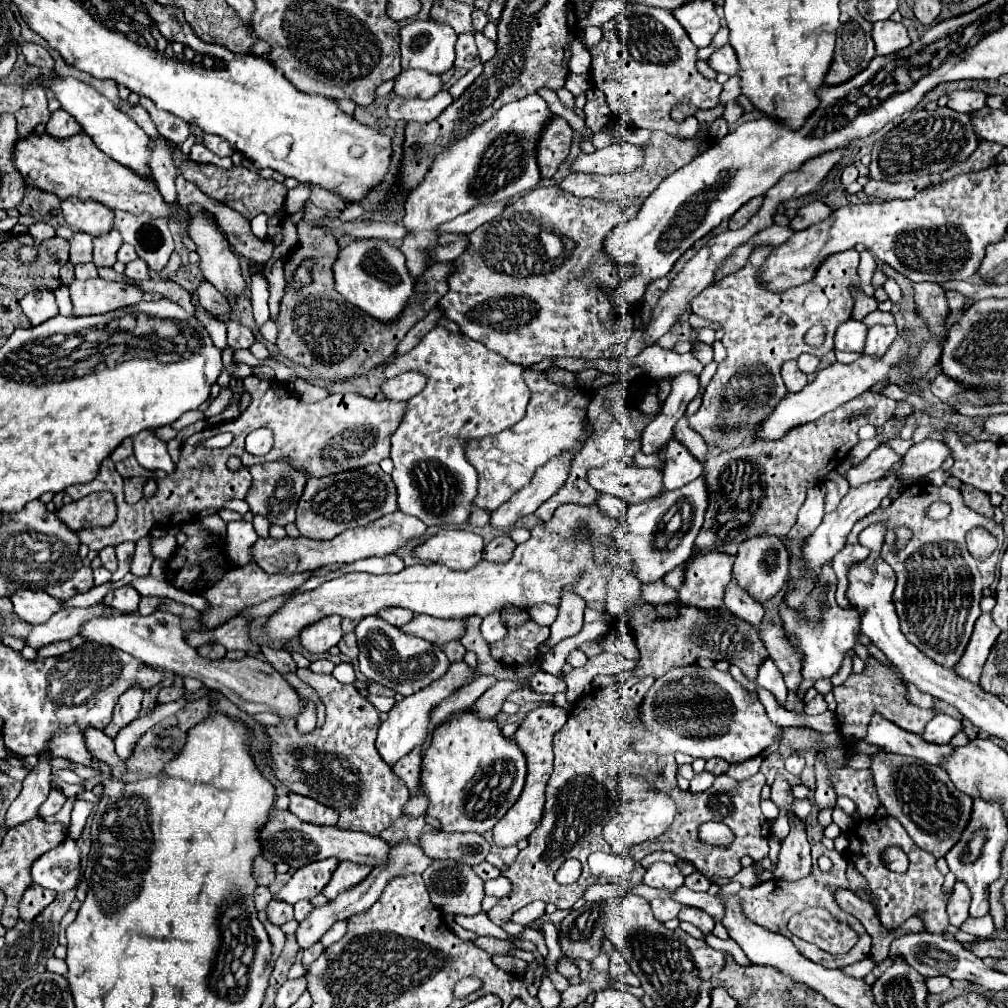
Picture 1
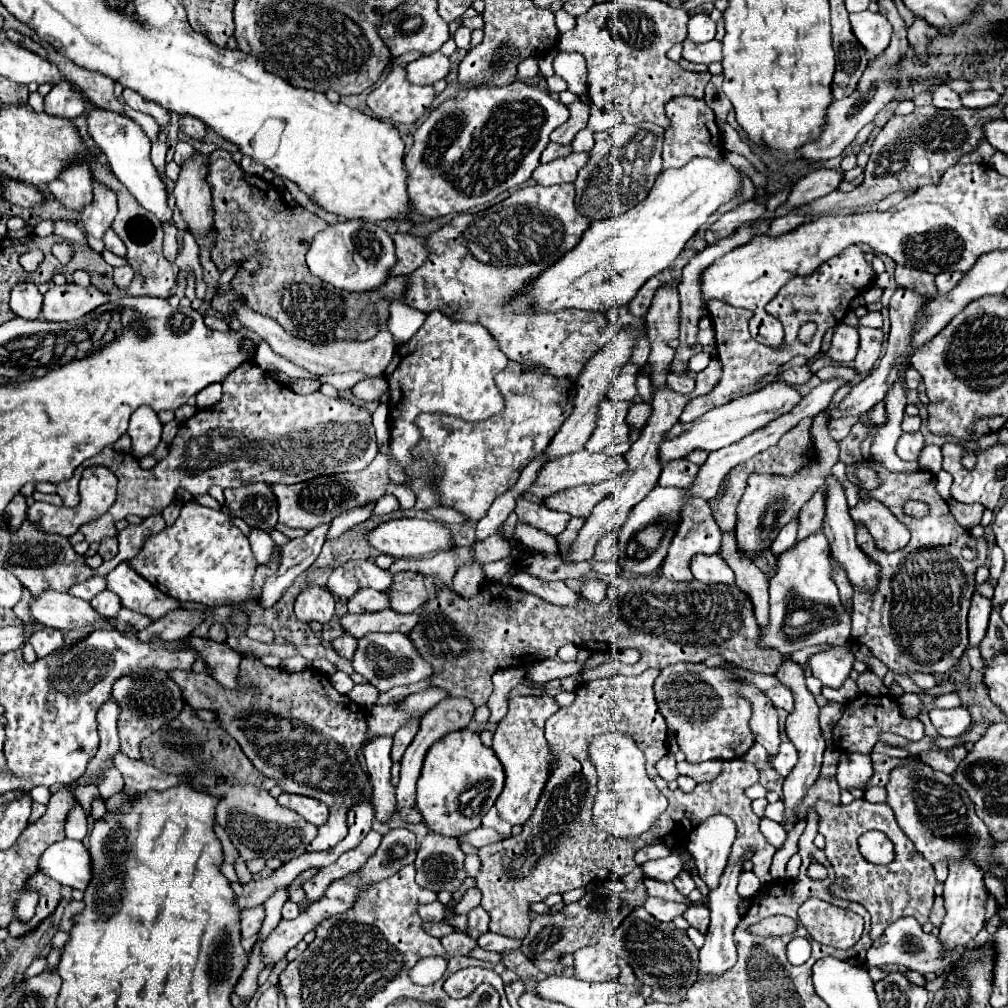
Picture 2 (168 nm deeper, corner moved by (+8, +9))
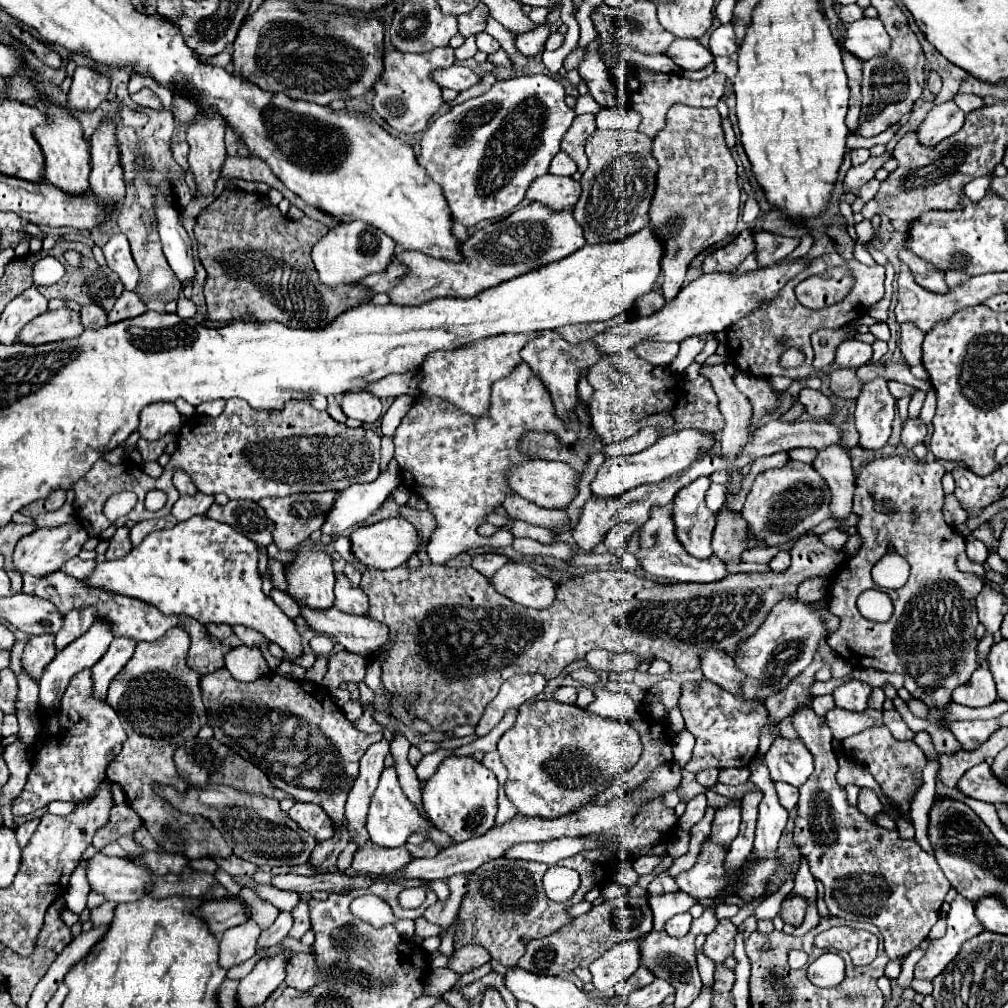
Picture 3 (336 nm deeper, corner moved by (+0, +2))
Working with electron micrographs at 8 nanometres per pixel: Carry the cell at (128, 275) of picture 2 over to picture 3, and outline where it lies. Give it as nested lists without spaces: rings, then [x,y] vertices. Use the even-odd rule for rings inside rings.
[[[123,291],[123,295],[117,299],[113,311],[109,313],[107,321],[109,323],[115,323],[115,321],[123,321],[123,319],[131,319],[131,317],[137,317],[141,313],[145,313],[145,305],[143,301],[137,297],[135,291]]]

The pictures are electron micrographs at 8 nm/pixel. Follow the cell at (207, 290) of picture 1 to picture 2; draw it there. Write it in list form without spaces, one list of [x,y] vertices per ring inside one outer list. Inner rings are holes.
[[[239,300],[239,304],[235,304],[235,312],[231,312],[231,316],[235,316],[245,328],[253,330],[257,336],[261,336],[277,354],[285,356],[287,360],[295,362],[297,366],[305,368],[311,374],[337,374],[337,372],[349,372],[349,370],[357,370],[363,372],[365,376],[381,376],[387,368],[387,364],[393,360],[393,352],[395,352],[395,340],[393,334],[389,330],[381,330],[375,338],[367,340],[367,342],[333,342],[333,344],[311,344],[307,340],[295,338],[289,332],[283,332],[283,328],[257,312],[251,312],[251,308],[247,308],[247,304],[243,304],[243,300]]]

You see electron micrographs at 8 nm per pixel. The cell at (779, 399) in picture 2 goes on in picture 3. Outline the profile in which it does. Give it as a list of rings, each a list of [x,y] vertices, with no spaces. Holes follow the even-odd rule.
[[[683,429],[679,433],[665,435],[657,439],[651,447],[643,449],[641,453],[629,455],[629,457],[613,457],[605,459],[603,465],[597,471],[597,477],[591,481],[591,495],[595,499],[615,499],[619,495],[625,495],[629,489],[635,489],[645,483],[659,483],[667,479],[669,475],[687,469],[697,455],[703,455],[715,447],[717,439],[711,433],[701,433],[695,429]]]

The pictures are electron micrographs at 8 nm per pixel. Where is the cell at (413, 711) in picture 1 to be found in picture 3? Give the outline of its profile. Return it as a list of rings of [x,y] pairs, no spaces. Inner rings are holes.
[[[385,769],[381,773],[381,781],[379,781],[379,787],[375,789],[375,795],[371,799],[371,805],[369,805],[369,813],[367,813],[367,833],[369,833],[369,839],[373,843],[377,843],[379,847],[401,847],[405,845],[407,837],[411,833],[423,833],[431,843],[435,843],[439,849],[447,849],[451,845],[455,845],[455,841],[435,829],[421,813],[419,809],[415,807],[415,803],[411,803],[407,799],[407,795],[403,795],[401,787],[399,787],[399,781],[397,781],[397,773],[393,769]]]

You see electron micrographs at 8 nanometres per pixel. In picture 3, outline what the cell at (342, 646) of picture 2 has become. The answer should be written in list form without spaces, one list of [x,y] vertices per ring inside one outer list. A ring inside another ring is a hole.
[[[341,651],[329,657],[329,671],[323,679],[323,687],[327,687],[329,691],[335,691],[339,687],[339,683],[359,683],[365,677],[365,667],[367,661],[355,653],[349,651]]]

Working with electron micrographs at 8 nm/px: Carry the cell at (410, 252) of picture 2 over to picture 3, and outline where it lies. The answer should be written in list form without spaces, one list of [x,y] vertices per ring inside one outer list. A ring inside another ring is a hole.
[[[389,263],[389,267],[383,273],[375,273],[375,275],[367,275],[367,279],[361,279],[359,285],[367,287],[373,295],[375,293],[387,293],[391,287],[395,287],[395,283],[399,283],[399,279],[403,279],[405,275],[405,267],[399,263]]]

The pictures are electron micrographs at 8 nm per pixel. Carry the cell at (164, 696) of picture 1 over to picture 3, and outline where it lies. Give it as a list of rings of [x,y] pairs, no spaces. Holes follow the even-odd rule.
[[[221,669],[201,677],[201,691],[209,725],[217,741],[263,769],[269,781],[295,801],[317,803],[333,819],[335,837],[321,841],[307,863],[311,867],[321,867],[337,845],[347,795],[359,775],[359,759],[381,735],[357,731],[325,687],[309,681],[291,681],[277,673],[259,677],[253,683],[241,683],[235,681],[227,669]]]

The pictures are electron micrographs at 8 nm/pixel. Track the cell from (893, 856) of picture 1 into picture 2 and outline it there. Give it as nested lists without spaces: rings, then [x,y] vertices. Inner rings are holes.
[[[865,832],[859,838],[859,850],[869,862],[879,866],[887,866],[895,858],[895,848],[891,840],[883,836],[883,832]]]

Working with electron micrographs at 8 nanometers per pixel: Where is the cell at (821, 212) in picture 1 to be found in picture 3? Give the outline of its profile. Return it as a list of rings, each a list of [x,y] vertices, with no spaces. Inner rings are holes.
[[[753,231],[753,241],[755,241],[753,253],[757,253],[759,267],[767,267],[769,263],[779,263],[779,259],[785,259],[799,245],[799,239],[779,237],[767,231]]]

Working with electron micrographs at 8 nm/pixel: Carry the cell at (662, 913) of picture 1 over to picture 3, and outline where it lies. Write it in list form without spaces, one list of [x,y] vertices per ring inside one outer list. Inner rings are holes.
[[[689,913],[675,915],[673,919],[667,921],[665,931],[667,931],[667,935],[671,935],[671,937],[683,937],[683,935],[687,935],[687,931],[689,931],[689,927],[691,927],[691,921],[693,921],[693,917],[691,917]]]

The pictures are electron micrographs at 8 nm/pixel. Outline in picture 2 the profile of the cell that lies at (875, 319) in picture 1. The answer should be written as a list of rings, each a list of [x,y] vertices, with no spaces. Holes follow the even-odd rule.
[[[867,312],[865,316],[859,318],[859,326],[875,326],[875,328],[881,328],[883,326],[881,312]]]

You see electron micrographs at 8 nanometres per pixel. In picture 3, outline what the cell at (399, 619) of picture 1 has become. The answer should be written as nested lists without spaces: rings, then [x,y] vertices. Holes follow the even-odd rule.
[[[343,573],[337,575],[337,583],[335,583],[335,607],[349,615],[367,613],[367,595],[359,587],[353,587]]]

